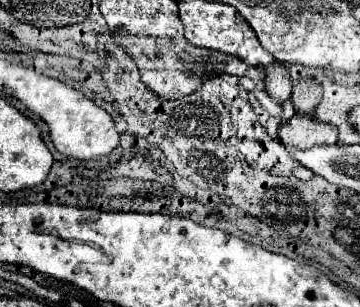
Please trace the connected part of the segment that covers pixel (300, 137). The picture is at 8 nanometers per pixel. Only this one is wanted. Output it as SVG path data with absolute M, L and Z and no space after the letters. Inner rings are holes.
M295 114L289 122L281 122L279 140L285 144L287 150L289 148L309 150L313 146L335 146L337 128L313 116Z

